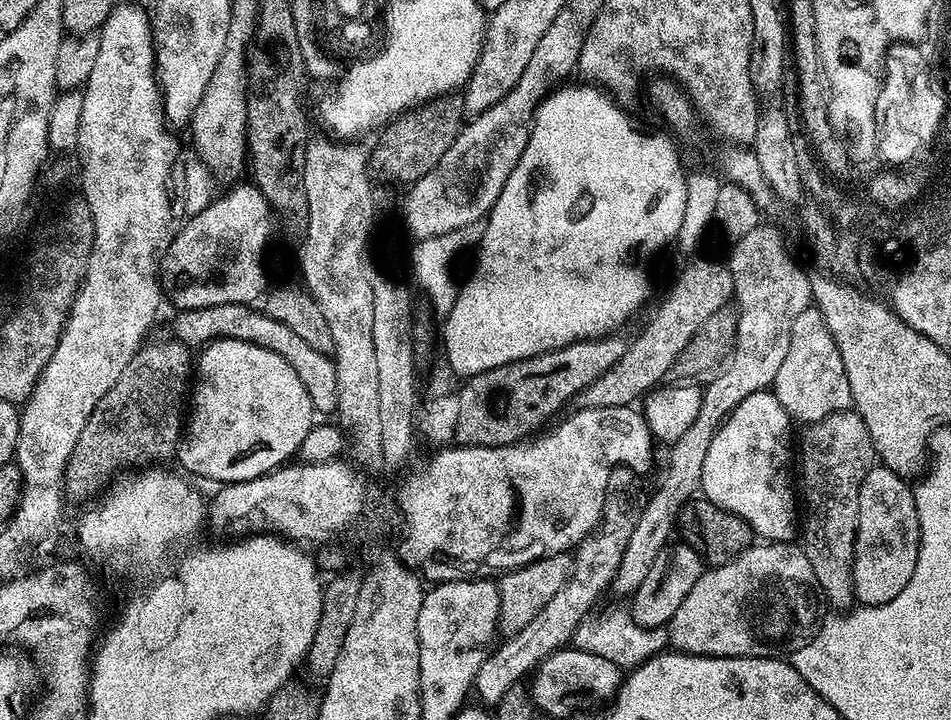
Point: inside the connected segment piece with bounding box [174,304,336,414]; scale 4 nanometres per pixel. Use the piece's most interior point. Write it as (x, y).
(197, 327)

